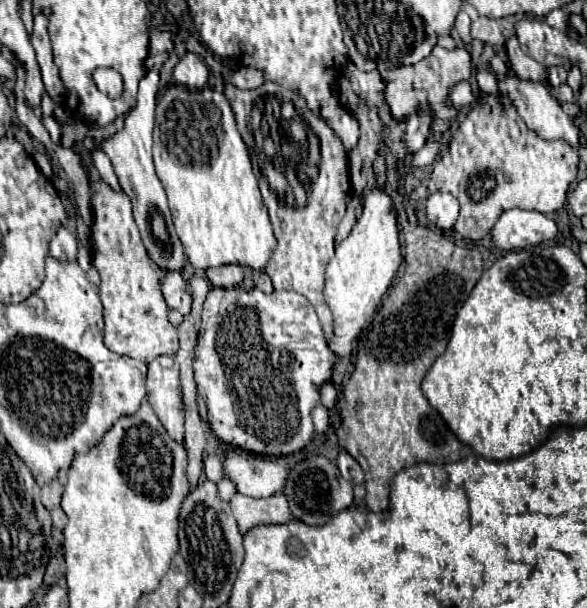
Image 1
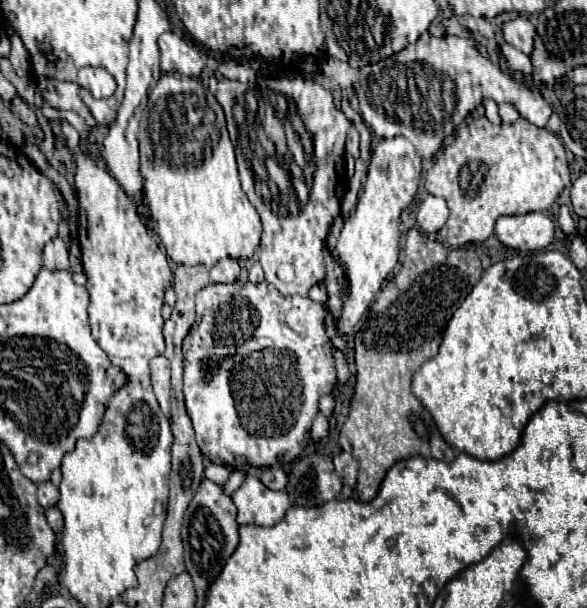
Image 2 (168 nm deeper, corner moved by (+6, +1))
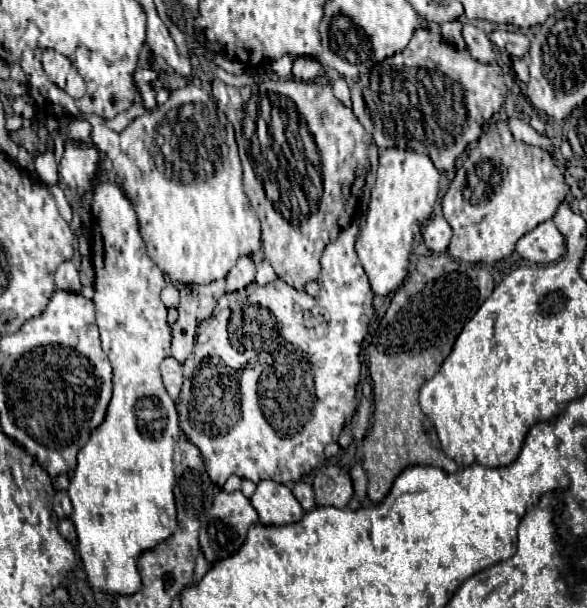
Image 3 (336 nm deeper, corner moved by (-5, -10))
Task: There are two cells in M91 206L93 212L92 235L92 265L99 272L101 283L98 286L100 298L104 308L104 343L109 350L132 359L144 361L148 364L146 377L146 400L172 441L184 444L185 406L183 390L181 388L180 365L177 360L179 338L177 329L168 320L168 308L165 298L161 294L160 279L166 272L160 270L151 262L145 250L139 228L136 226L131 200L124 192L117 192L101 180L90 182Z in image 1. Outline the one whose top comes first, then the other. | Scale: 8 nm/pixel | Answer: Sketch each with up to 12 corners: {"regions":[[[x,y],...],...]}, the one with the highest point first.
{"regions":[[[90,182],[109,350],[177,354],[131,200]],[[176,354],[148,364],[146,400],[172,441],[184,444]]]}

